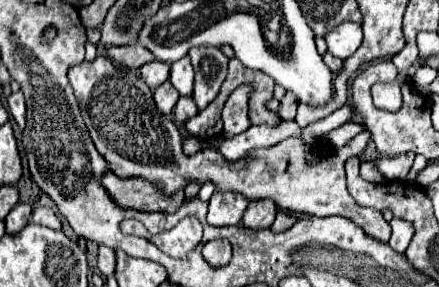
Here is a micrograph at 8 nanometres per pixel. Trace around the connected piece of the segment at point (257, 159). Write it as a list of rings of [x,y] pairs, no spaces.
[[[97,55],[93,61],[73,65],[67,77],[75,89],[75,97],[91,139],[117,177],[145,177],[167,195],[185,189],[185,185],[191,181],[199,185],[213,181],[219,191],[235,191],[247,199],[269,197],[279,209],[285,211],[297,211],[315,217],[347,217],[365,229],[365,233],[377,237],[377,241],[389,243],[391,227],[383,215],[371,207],[355,203],[345,187],[345,161],[349,157],[359,157],[367,149],[371,139],[369,131],[359,133],[349,141],[349,145],[333,151],[333,157],[323,161],[305,159],[305,141],[301,137],[285,139],[267,149],[253,149],[253,153],[247,153],[235,163],[225,161],[217,149],[205,149],[187,157],[183,155],[181,135],[173,119],[157,111],[151,89],[133,71],[121,71],[111,63],[111,59]]]

